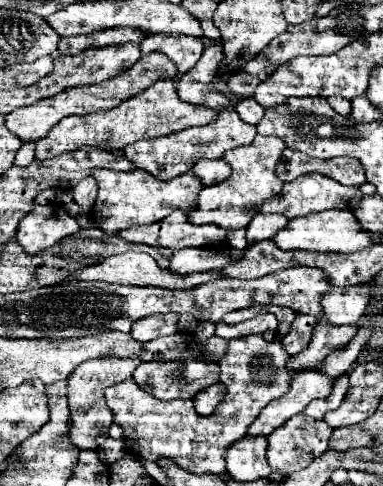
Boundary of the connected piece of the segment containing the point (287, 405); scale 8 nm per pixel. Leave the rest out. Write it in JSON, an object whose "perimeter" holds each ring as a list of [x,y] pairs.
{"perimeter":[[[298,371],[298,375],[292,375],[290,391],[262,409],[258,419],[248,427],[248,435],[270,435],[292,415],[302,413],[310,401],[328,397],[332,385],[334,379],[328,379],[316,371]]]}

